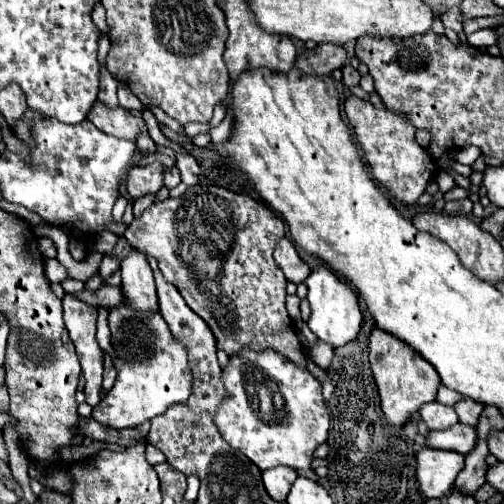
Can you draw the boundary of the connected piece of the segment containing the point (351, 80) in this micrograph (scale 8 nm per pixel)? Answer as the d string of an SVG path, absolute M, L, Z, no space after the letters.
M344 66L342 68L342 84L346 86L346 88L352 88L352 86L358 86L358 82L360 82L360 74L352 68L352 66Z

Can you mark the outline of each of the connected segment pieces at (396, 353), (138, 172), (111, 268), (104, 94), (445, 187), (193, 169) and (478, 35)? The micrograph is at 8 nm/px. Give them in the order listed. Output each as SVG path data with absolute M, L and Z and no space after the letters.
M374 328L370 334L370 366L376 378L376 386L382 398L382 412L392 426L406 424L422 404L436 400L436 388L440 386L440 376L436 368L426 362L414 348L400 342L396 336Z
M160 162L148 164L148 166L132 166L128 170L126 178L126 192L130 200L138 200L146 194L156 194L164 184L162 184L162 170L164 166Z
M104 256L102 258L102 264L100 264L100 274L102 274L102 278L106 280L112 272L116 272L120 268L120 262L116 260L116 258L110 258L110 256Z
M100 66L100 92L98 92L98 100L104 102L110 108L118 106L116 86L118 86L118 80L114 80L114 76L110 76L110 72L104 66Z
M443 170L437 174L435 180L438 184L439 190L443 193L448 192L456 185L451 175Z
M178 154L176 156L176 166L178 166L178 170L182 174L182 182L186 186L192 186L192 184L200 182L200 166L190 154Z
M492 28L478 30L478 32L474 32L474 34L468 36L468 44L474 46L474 48L488 48L488 46L496 44L496 40L498 40L498 34Z

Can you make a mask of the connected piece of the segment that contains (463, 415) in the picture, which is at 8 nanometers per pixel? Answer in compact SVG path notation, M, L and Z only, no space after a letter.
M464 398L460 400L456 406L454 406L460 422L464 424L470 424L470 426L476 426L478 418L480 418L480 412L482 412L482 404L480 402L474 402L470 398Z

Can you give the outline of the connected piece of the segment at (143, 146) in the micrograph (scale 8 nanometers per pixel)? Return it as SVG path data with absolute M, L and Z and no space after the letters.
M140 134L136 140L137 147L141 151L142 156L146 156L146 153L152 153L156 151L156 144L148 134Z

